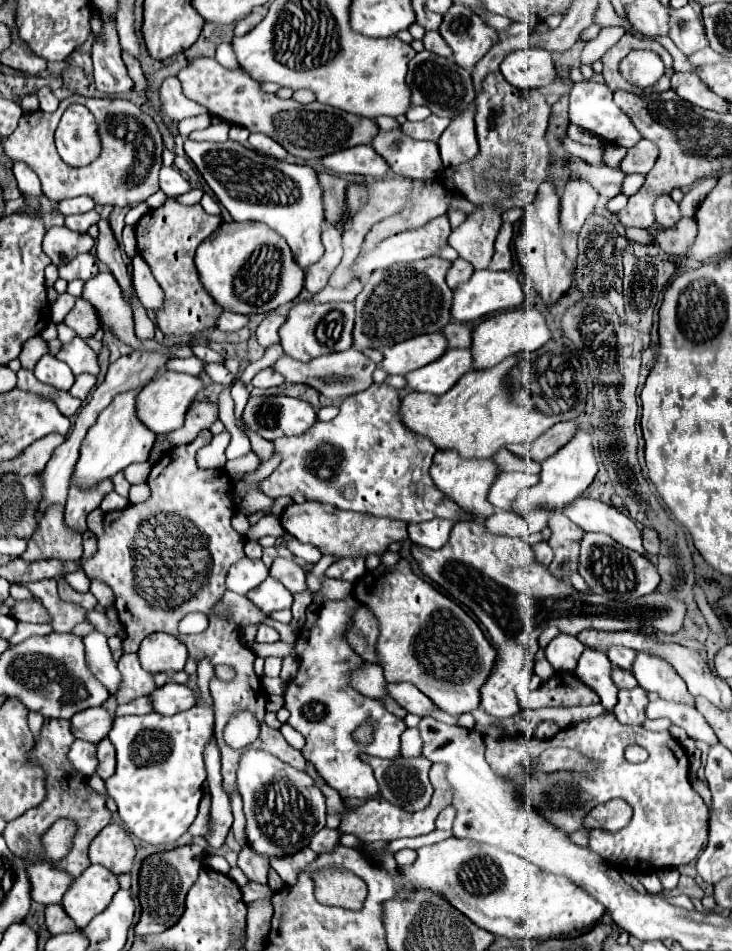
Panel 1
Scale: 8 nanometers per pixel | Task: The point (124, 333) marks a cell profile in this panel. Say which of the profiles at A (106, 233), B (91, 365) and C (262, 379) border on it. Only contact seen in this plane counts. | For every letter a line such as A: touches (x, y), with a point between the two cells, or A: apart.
A: touches (119, 285)
B: apart
C: apart

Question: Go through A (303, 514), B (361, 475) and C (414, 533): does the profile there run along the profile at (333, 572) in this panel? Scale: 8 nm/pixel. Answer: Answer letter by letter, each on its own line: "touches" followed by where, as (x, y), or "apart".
A: touches (351, 556)
B: apart
C: apart

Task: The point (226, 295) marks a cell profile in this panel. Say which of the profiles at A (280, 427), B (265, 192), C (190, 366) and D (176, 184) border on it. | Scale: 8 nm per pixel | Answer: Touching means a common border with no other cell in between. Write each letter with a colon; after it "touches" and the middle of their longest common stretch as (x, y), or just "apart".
A: apart
B: touches (279, 234)
C: apart
D: apart

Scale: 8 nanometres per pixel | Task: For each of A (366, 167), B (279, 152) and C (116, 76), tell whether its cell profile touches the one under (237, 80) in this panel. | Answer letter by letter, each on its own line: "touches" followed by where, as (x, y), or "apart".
A: touches (343, 149)
B: touches (273, 140)
C: apart

